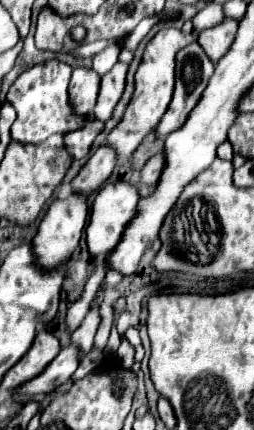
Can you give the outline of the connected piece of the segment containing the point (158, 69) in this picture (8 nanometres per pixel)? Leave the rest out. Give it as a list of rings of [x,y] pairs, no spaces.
[[[162,28],[148,42],[142,62],[136,72],[134,96],[124,112],[122,122],[108,134],[108,144],[110,144],[110,148],[114,148],[118,164],[124,164],[130,158],[130,154],[140,146],[140,142],[158,126],[160,118],[164,116],[164,112],[170,104],[172,90],[174,90],[174,56],[178,50],[182,50],[186,44],[190,44],[194,40],[196,40],[196,32],[184,34],[182,30],[176,30],[176,28]]]

